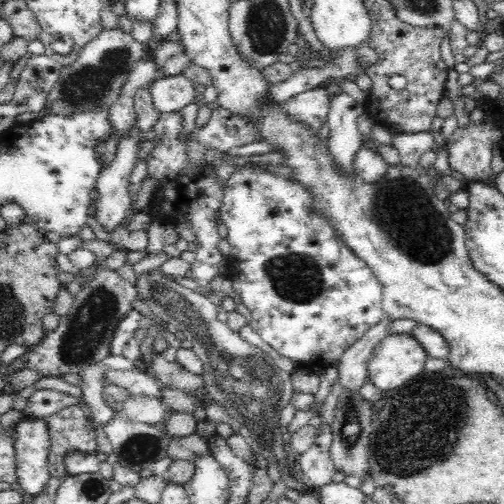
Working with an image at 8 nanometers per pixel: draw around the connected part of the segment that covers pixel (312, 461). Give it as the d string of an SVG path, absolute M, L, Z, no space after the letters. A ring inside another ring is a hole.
M322 423L316 429L318 429L318 434L316 434L314 444L298 458L302 474L309 478L315 491L332 482L332 476L337 472L330 458L330 447L333 439L331 426Z

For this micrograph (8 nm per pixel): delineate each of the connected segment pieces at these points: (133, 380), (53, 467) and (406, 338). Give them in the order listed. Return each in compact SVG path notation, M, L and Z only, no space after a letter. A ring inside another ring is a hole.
M138 369L110 370L104 372L104 384L115 384L130 391L132 396L149 396L159 398L161 386L159 380L151 372Z
M81 405L66 406L56 414L44 416L43 420L48 427L48 464L50 474L54 478L66 476L63 460L68 450L93 454L98 452L96 429Z
M411 333L389 334L372 351L367 373L372 384L385 393L424 373L426 358L424 347Z

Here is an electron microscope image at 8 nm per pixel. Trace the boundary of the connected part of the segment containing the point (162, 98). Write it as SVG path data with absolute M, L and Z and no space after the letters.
M186 75L160 77L149 88L153 98L153 107L159 112L180 111L184 106L195 102L196 84Z

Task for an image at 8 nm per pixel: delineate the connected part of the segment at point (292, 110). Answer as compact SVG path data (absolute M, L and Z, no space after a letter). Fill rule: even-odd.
M320 86L286 100L282 103L282 111L288 113L290 119L302 121L309 128L325 132L330 105L330 91Z

